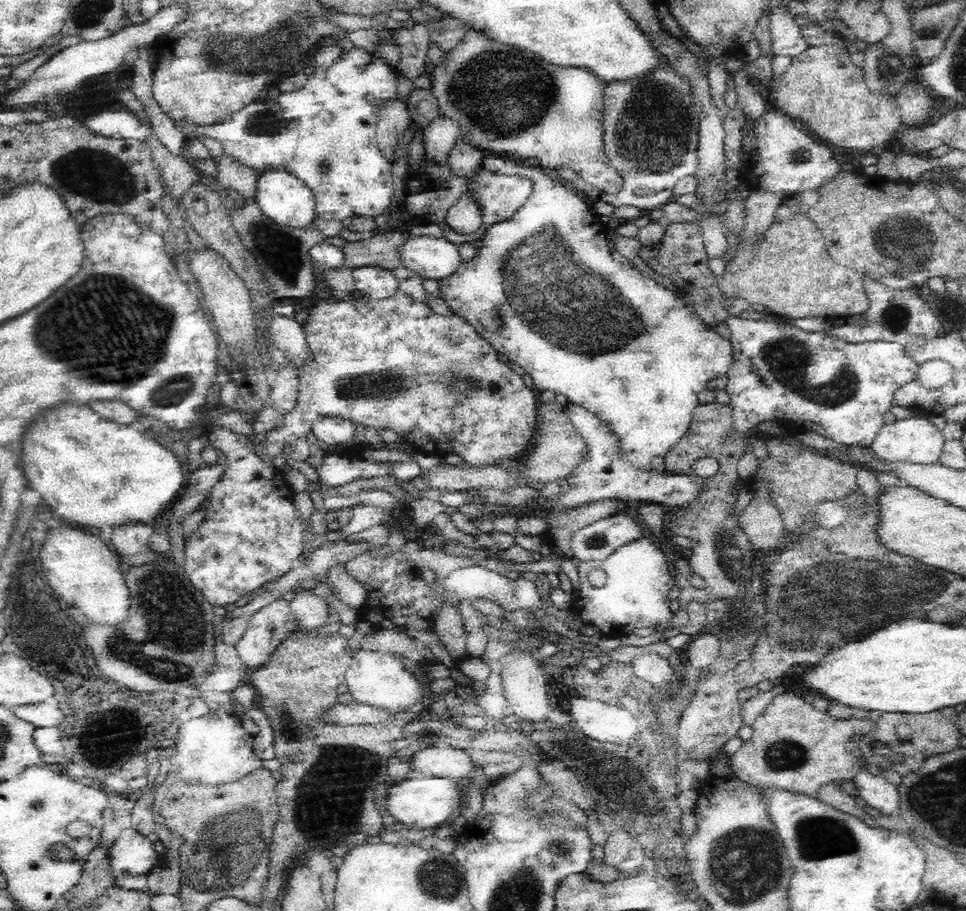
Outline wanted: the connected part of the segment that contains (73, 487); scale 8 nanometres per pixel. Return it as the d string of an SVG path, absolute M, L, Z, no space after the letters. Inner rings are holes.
M74 402L48 406L24 424L18 462L27 488L42 494L42 500L58 516L82 526L118 526L124 520L152 524L185 484L180 462L169 450L126 424L110 422L92 408Z

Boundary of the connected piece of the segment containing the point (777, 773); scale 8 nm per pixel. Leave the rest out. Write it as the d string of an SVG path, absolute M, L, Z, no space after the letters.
M795 694L777 695L772 704L766 708L766 712L759 716L752 724L753 734L742 743L730 763L734 767L734 776L742 779L752 786L773 788L780 792L805 795L817 798L818 789L823 784L852 780L855 774L862 768L861 757L854 756L846 747L846 742L859 739L872 732L876 732L876 721L871 719L842 720L828 716L828 712L822 712L812 704L808 704L802 697Z

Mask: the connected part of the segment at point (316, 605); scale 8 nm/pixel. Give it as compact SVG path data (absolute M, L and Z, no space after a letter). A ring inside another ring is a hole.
M314 590L294 591L293 597L288 601L289 608L300 621L303 630L314 630L328 618L327 603Z

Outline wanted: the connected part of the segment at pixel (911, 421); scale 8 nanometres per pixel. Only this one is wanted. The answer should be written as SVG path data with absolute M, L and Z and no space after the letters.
M910 417L883 424L869 446L880 458L914 464L936 463L944 442L941 432L926 418Z

